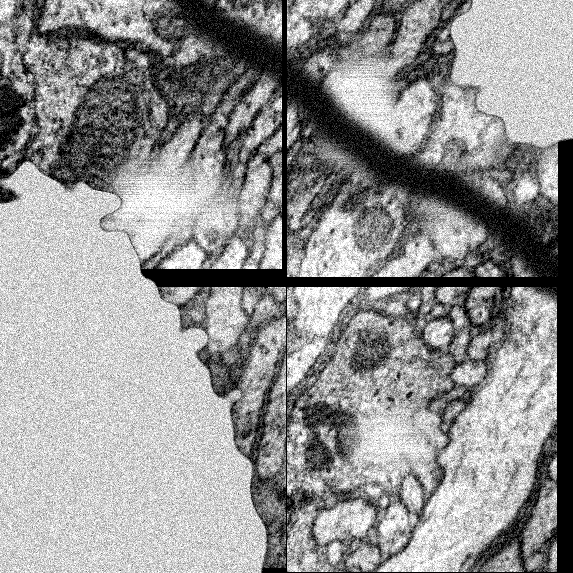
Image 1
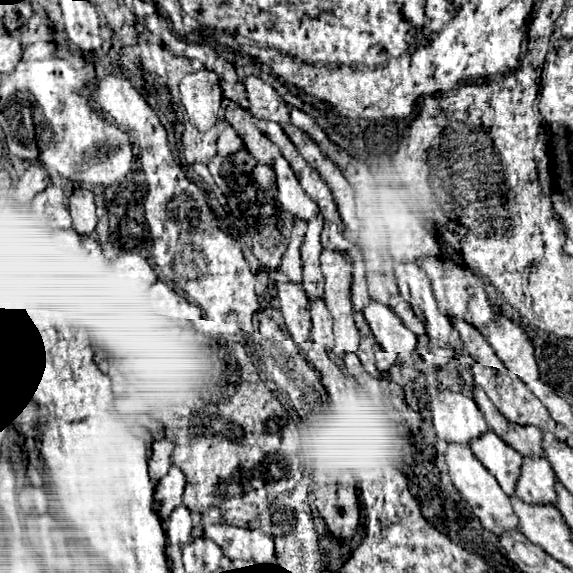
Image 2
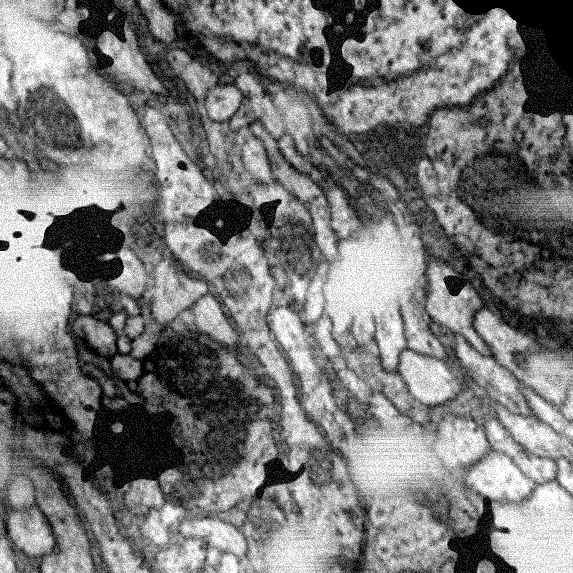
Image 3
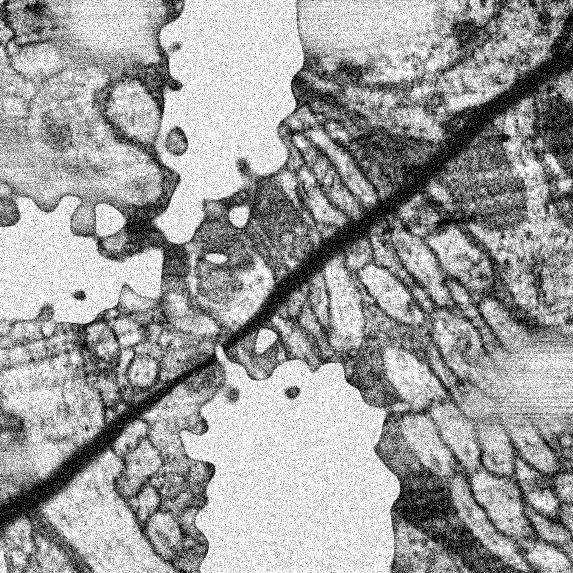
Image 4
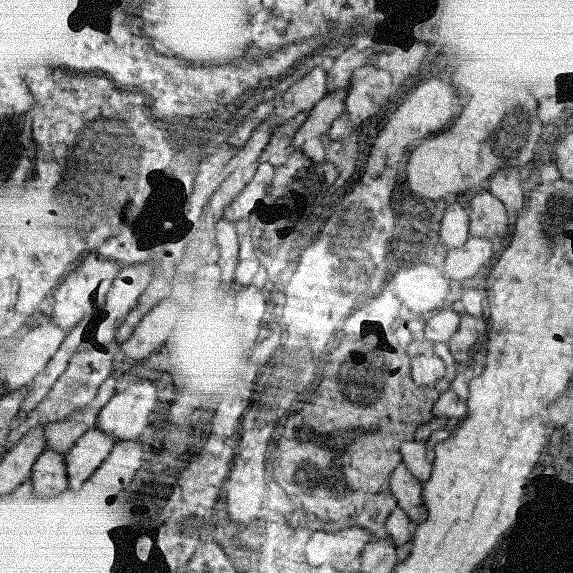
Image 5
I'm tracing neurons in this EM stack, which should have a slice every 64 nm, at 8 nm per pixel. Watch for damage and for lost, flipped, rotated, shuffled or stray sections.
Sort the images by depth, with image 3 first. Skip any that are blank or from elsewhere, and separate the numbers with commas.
3, 2, 5, 4, 1

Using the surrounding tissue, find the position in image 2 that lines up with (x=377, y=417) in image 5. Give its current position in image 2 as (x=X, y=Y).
(x=202, y=414)

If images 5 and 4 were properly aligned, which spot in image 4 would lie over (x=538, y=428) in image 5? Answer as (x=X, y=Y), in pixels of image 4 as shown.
(x=37, y=442)

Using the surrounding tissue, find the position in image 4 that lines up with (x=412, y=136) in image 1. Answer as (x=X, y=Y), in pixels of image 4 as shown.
(x=129, y=124)

